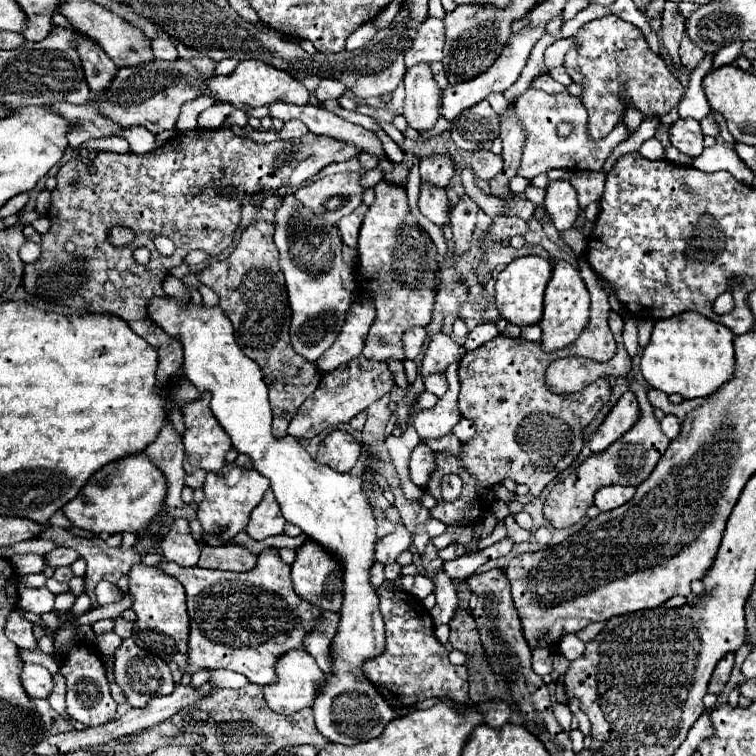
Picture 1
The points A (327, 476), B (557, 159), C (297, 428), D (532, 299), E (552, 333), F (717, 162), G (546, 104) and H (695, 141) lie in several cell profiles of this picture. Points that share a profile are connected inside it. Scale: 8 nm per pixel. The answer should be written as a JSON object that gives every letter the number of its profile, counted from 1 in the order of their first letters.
{"A":1,"B":2,"C":3,"D":4,"E":5,"F":6,"G":2,"H":7}

